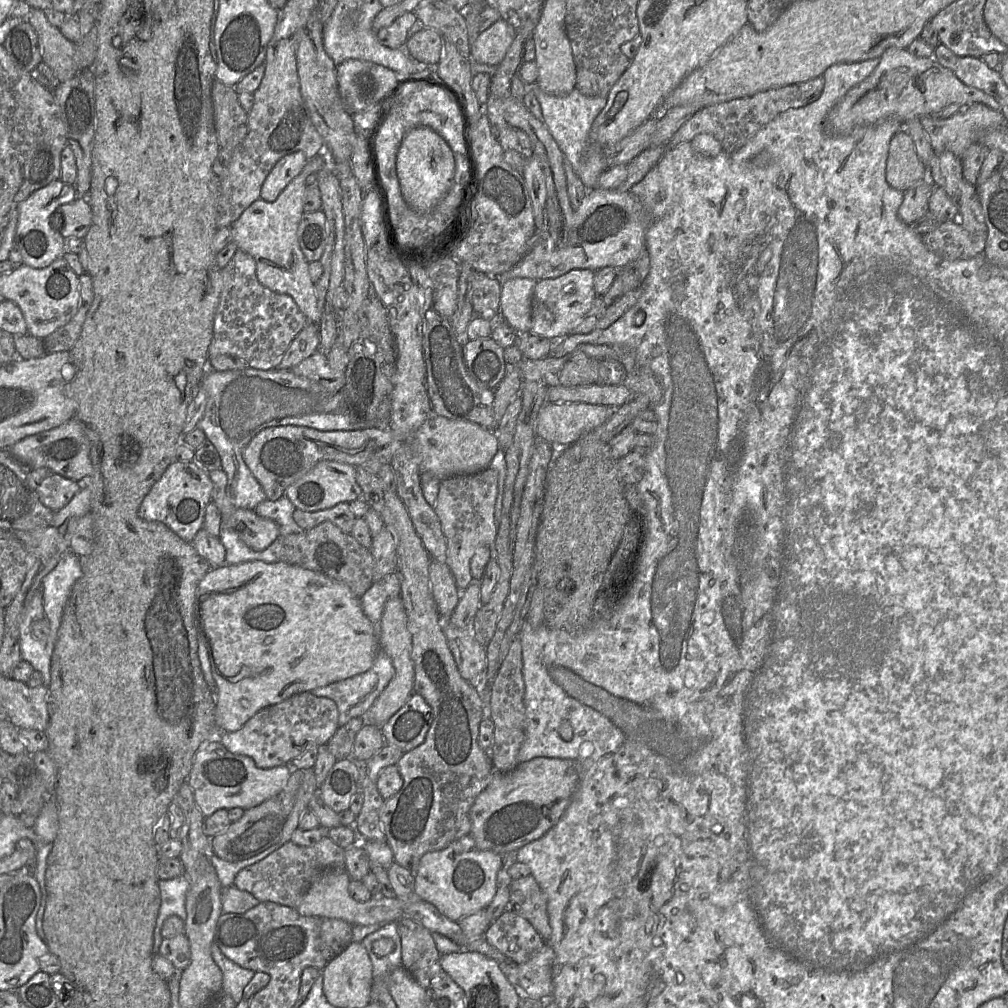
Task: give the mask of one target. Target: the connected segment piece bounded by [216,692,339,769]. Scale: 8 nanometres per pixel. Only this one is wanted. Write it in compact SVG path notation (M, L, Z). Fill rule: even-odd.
M301 692L258 711L241 729L222 732L216 738L228 751L249 756L257 767L269 769L286 765L314 747L327 745L339 728L338 718L338 708L333 700Z

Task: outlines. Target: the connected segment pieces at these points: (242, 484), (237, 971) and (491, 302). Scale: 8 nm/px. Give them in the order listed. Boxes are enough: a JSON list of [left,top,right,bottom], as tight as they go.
[[197,367,364,510],[211,943,255,1003],[470,272,501,319]]

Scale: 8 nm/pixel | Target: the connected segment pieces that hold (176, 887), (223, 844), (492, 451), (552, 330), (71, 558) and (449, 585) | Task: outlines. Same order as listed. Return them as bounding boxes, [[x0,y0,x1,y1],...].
[[153,874,190,955],[210,797,285,862],[410,414,500,480],[530,269,596,339],[40,552,81,634],[429,559,462,617]]

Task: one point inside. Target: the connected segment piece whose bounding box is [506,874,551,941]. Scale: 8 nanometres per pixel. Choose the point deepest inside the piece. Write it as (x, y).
(526, 899)

